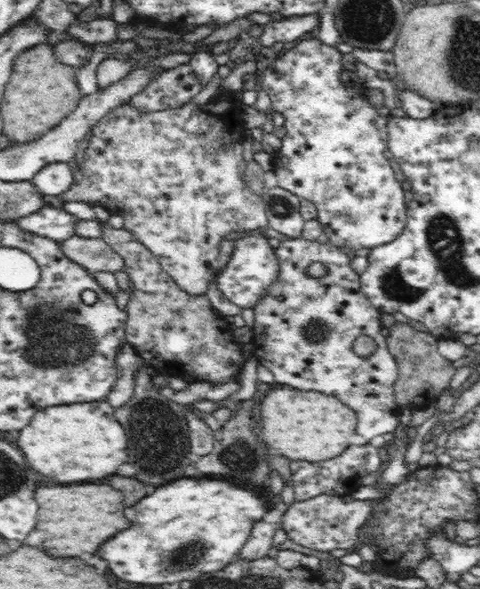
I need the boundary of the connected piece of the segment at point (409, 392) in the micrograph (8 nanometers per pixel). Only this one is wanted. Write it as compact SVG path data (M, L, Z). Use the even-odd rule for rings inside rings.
M396 321L388 327L385 341L398 366L398 378L392 389L400 412L412 413L431 405L435 407L440 393L448 389L452 376L457 372L452 367L453 361L444 358L437 351L438 339L428 332L414 329L408 323Z

